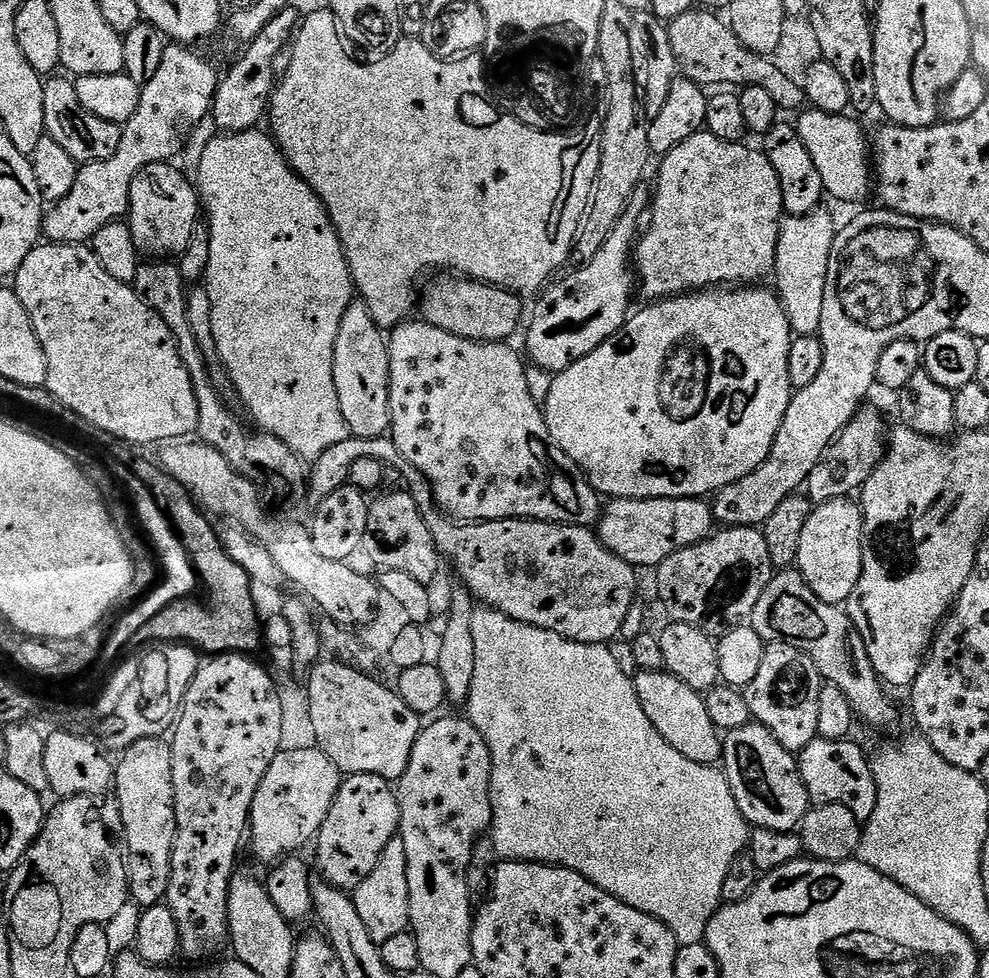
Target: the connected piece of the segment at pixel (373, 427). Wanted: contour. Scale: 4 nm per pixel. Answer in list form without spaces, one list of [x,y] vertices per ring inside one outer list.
[[[359,298],[353,299],[338,325],[338,342],[334,342],[334,386],[338,390],[342,418],[346,418],[346,426],[353,437],[378,439],[389,431],[392,419],[388,342]]]

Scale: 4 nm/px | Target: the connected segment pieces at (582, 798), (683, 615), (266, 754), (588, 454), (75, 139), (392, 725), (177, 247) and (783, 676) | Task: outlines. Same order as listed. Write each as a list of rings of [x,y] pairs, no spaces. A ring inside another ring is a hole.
[[[487,606],[473,609],[470,634],[474,641],[474,682],[466,701],[466,716],[482,734],[482,738],[486,738],[492,759],[490,839],[497,857],[501,861],[523,860],[525,864],[555,864],[574,870],[602,891],[626,902],[626,906],[634,906],[634,910],[642,910],[642,914],[650,914],[662,922],[676,935],[677,945],[701,943],[710,918],[714,918],[722,906],[722,882],[726,882],[726,870],[730,870],[734,858],[741,856],[747,849],[750,835],[750,825],[742,810],[738,810],[738,802],[734,802],[728,777],[719,767],[690,762],[690,758],[678,754],[678,750],[674,750],[674,746],[670,746],[670,742],[666,742],[666,738],[654,730],[650,718],[646,718],[646,710],[642,710],[642,702],[638,702],[633,677],[622,674],[618,662],[614,662],[609,645],[567,640],[558,635],[555,629],[518,623]]]
[[[728,526],[700,544],[692,544],[689,548],[670,554],[670,558],[666,558],[655,569],[654,575],[656,575],[656,588],[660,591],[660,600],[675,623],[694,626],[713,638],[719,638],[730,629],[741,627],[751,617],[763,591],[772,580],[774,569],[770,550],[766,550],[766,538],[759,527]]]
[[[225,654],[205,659],[194,674],[194,682],[190,682],[186,690],[186,698],[180,705],[180,714],[170,736],[176,841],[166,903],[178,928],[179,955],[188,960],[200,960],[196,962],[211,961],[221,955],[219,952],[223,948],[229,947],[228,895],[230,882],[238,868],[236,855],[250,828],[254,794],[258,794],[258,786],[262,786],[270,762],[274,762],[281,752],[282,707],[276,684],[269,669],[252,660],[255,659],[248,654]]]
[[[740,286],[735,290],[697,290],[657,299],[649,303],[652,304],[649,308],[644,308],[641,312],[633,311],[622,327],[606,342],[602,342],[602,346],[598,346],[598,350],[586,354],[586,358],[553,375],[550,398],[546,398],[542,406],[548,433],[601,497],[622,500],[708,498],[721,492],[726,486],[746,478],[754,470],[758,470],[762,462],[766,462],[770,450],[776,444],[778,426],[782,426],[784,411],[794,395],[788,369],[794,333],[784,307],[780,304],[779,295],[760,287],[764,286]]]
[[[60,74],[53,75],[44,85],[45,133],[50,138],[54,138],[54,142],[58,142],[58,146],[62,146],[62,150],[66,150],[66,154],[70,154],[70,158],[74,158],[77,165],[87,166],[96,163],[98,160],[110,159],[122,142],[122,138],[124,137],[123,127],[114,122],[106,122],[102,118],[98,118],[94,114],[87,112],[82,106],[82,102],[78,102],[75,83],[71,79],[63,80],[63,78],[68,79]]]
[[[320,662],[311,669],[312,677],[306,680],[309,694],[310,717],[314,722],[315,733],[318,734],[320,751],[324,752],[341,773],[374,774],[383,780],[395,782],[402,774],[406,774],[406,766],[410,762],[410,754],[414,750],[414,742],[420,736],[421,717],[416,715],[406,702],[391,687],[379,684],[375,675],[354,670],[347,662]]]
[[[152,163],[131,180],[126,223],[131,230],[137,252],[148,260],[170,260],[181,257],[199,223],[200,199],[193,184],[173,163]]]
[[[769,643],[762,654],[762,666],[748,687],[743,689],[744,697],[748,703],[748,709],[752,720],[757,724],[766,726],[774,738],[786,749],[787,752],[799,754],[810,742],[818,738],[818,694],[822,687],[820,671],[814,666],[814,662],[802,650],[798,650],[789,644]]]

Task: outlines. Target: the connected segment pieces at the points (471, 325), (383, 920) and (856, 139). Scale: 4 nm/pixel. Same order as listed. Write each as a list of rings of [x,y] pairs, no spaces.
[[[440,274],[436,284],[424,288],[424,297],[419,297],[418,312],[427,324],[446,330],[458,338],[477,340],[479,344],[499,344],[516,332],[520,324],[521,297],[493,284],[483,285],[475,280],[461,278],[456,274]]]
[[[400,839],[390,841],[386,850],[382,850],[382,858],[378,858],[378,866],[366,874],[366,878],[351,893],[354,906],[358,906],[358,914],[366,926],[366,934],[375,944],[380,945],[394,934],[409,931],[410,925],[410,882],[406,882],[406,846]]]
[[[804,110],[799,113],[800,124],[798,131],[802,143],[809,151],[810,158],[813,159],[814,166],[818,174],[824,180],[824,187],[827,195],[833,196],[836,200],[841,200],[844,204],[856,204],[859,200],[864,200],[874,188],[874,172],[870,167],[870,140],[864,137],[864,132],[860,129],[860,124],[856,120],[851,120],[851,115],[837,114],[834,112],[818,112],[815,110]]]

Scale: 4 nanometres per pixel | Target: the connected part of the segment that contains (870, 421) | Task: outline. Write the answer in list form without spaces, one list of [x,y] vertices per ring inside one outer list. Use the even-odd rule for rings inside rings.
[[[861,407],[860,411],[846,427],[840,432],[836,438],[835,444],[831,444],[826,450],[824,457],[818,462],[818,466],[814,466],[814,470],[810,470],[810,478],[806,485],[806,495],[813,505],[825,504],[831,500],[843,500],[851,497],[853,494],[859,493],[860,489],[870,478],[870,474],[874,474],[874,470],[882,462],[886,451],[886,428],[884,432],[884,420],[880,417],[880,412],[876,408]]]

